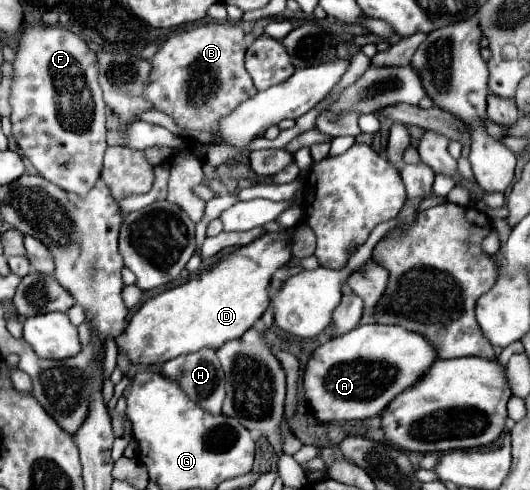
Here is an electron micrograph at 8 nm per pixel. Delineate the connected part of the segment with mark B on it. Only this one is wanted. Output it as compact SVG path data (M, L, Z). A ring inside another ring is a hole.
M199 24L167 38L151 58L151 74L143 98L155 110L171 116L187 130L217 130L221 118L235 106L257 94L251 76L243 66L247 44L239 24Z

